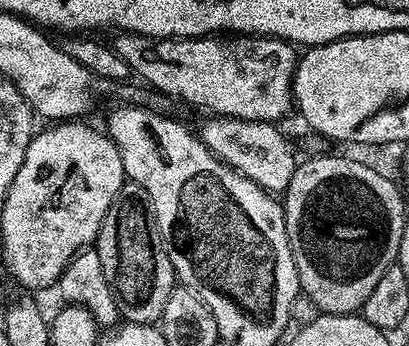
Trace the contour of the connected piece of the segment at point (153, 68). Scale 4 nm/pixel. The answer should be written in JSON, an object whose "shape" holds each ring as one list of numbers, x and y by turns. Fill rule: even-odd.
{"shape":[[121,31,115,36,116,40,111,40,110,45,118,53,118,57,122,57,122,61,126,61,126,65,130,67,131,72,142,80,147,86,152,87,155,91,160,91,167,95,173,101,181,99,184,103,189,103,192,107,201,107,204,111,210,111,213,116,224,116,226,118,245,119,252,122,266,122,275,124,278,119,282,118,289,110,294,107,292,97,292,78,296,72,298,62,298,51,291,43,287,43,284,39,274,39,270,35,241,35,239,33,217,33,214,35,202,35,194,39,152,39,149,35,139,35,133,31]]}

